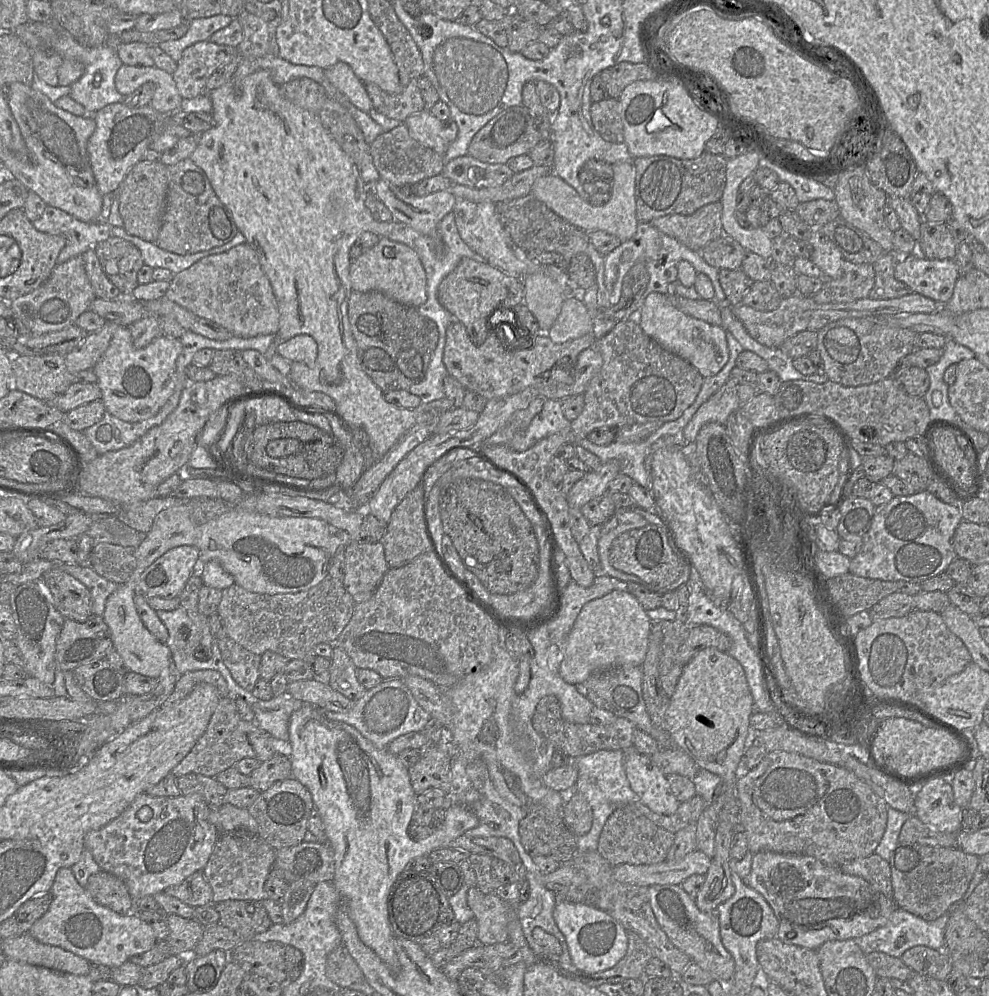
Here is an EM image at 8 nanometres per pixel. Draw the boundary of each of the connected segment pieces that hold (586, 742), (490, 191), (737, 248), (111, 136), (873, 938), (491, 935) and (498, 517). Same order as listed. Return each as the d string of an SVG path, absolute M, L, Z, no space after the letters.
M554 695L541 698L533 716L533 726L537 733L553 743L555 750L564 753L569 759L577 759L599 750L634 749L636 727L628 719L617 718L612 724L605 726L571 723L562 716L559 700Z
M532 166L522 172L514 173L509 180L498 187L476 189L454 184L451 193L456 199L465 199L476 203L483 201L490 201L495 204L505 203L528 195L533 183L551 171L551 167Z
M723 231L723 235L708 243L700 253L705 262L712 267L736 270L741 268L747 251Z
M123 102L108 104L93 114L96 128L88 140L87 151L98 190L102 195L115 191L128 171L142 160L143 154L162 134L168 116L150 105L129 107Z
M963 896L961 900L950 906L944 915L934 921L925 921L908 911L896 907L884 926L853 940L866 955L872 952L882 952L896 958L901 958L905 951L915 946L926 946L946 952L945 930L948 919L954 911L963 907L968 898Z
M470 887L467 904L478 923L479 944L493 945L508 940L508 908L516 903L506 903L495 893L483 894Z
M457 479L440 499L444 533L452 540L466 569L495 594L513 594L537 578L539 546L532 524L503 486L478 479Z

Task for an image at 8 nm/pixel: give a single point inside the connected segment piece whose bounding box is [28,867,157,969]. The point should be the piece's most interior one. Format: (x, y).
(74, 922)

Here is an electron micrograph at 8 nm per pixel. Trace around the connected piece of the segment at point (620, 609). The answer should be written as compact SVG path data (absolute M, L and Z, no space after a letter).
M613 590L586 603L564 642L559 675L571 685L587 680L593 673L624 665L642 666L647 649L651 619L636 597L626 590Z

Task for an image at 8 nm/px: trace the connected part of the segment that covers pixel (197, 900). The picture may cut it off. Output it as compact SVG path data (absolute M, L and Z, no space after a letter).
M203 871L194 872L182 883L170 886L162 893L177 898L193 908L211 905L213 898L212 888L204 877Z

